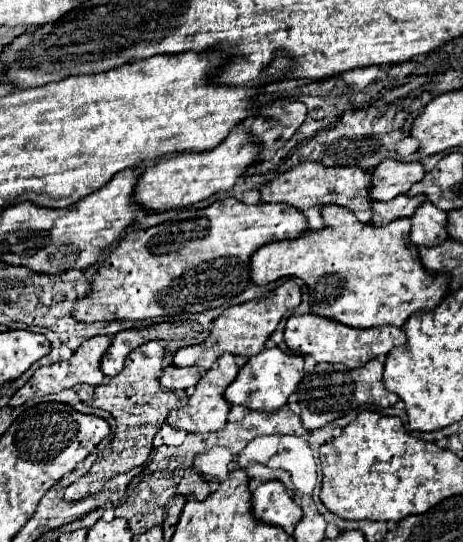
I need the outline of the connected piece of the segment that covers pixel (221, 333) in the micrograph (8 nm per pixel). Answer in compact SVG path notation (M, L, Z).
M288 279L282 285L278 285L268 297L252 299L252 301L246 301L246 303L232 305L232 307L224 309L224 313L214 321L214 329L210 331L210 335L206 337L204 343L192 345L192 347L182 347L174 353L174 365L176 367L196 365L200 369L210 369L212 363L222 353L232 353L232 355L242 355L242 357L258 355L264 349L272 331L278 327L282 315L288 309L294 309L294 307L300 305L300 297L302 297L302 289L296 285L296 281Z

